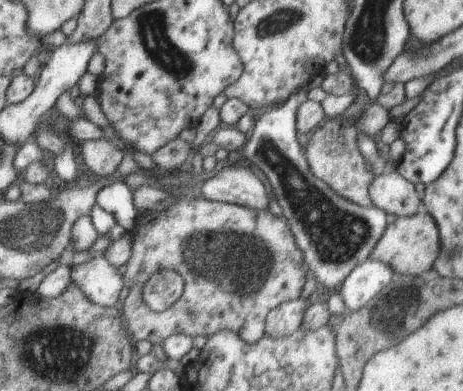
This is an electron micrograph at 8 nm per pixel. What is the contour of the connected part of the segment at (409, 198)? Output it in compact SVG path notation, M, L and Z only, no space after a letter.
M396 170L374 177L369 187L372 204L398 218L417 215L421 200L415 184L405 180Z

